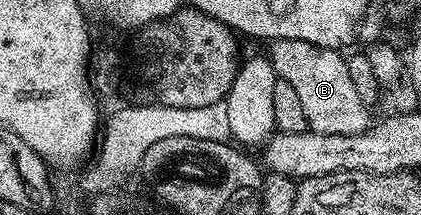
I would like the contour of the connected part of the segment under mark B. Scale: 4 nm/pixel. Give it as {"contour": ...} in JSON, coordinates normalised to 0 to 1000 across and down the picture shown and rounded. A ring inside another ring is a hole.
{"contour":[[[653,181],[639,219],[641,298],[663,367],[684,377],[684,395],[703,414],[734,605],[762,628],[843,628],[879,605],[881,521],[855,470],[846,395],[836,395],[836,353],[822,298],[824,260],[810,233],[691,181]]]}

